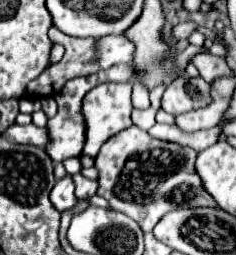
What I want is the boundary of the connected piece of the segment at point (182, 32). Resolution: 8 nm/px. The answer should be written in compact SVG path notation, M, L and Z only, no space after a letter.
M187 21L187 23L179 23L179 25L175 25L173 27L173 31L171 31L171 37L175 39L175 41L181 41L181 39L187 39L193 31L197 29L197 25L193 23L193 21Z

